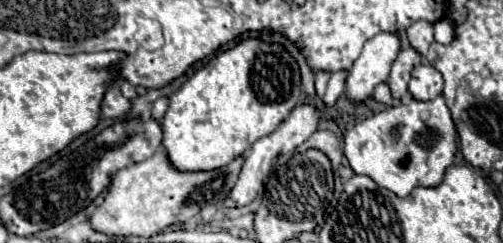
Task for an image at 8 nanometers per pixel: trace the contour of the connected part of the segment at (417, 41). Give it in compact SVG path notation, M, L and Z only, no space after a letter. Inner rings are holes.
M413 23L407 29L407 39L411 43L411 47L421 55L421 63L425 63L425 55L433 43L433 25L431 23Z

